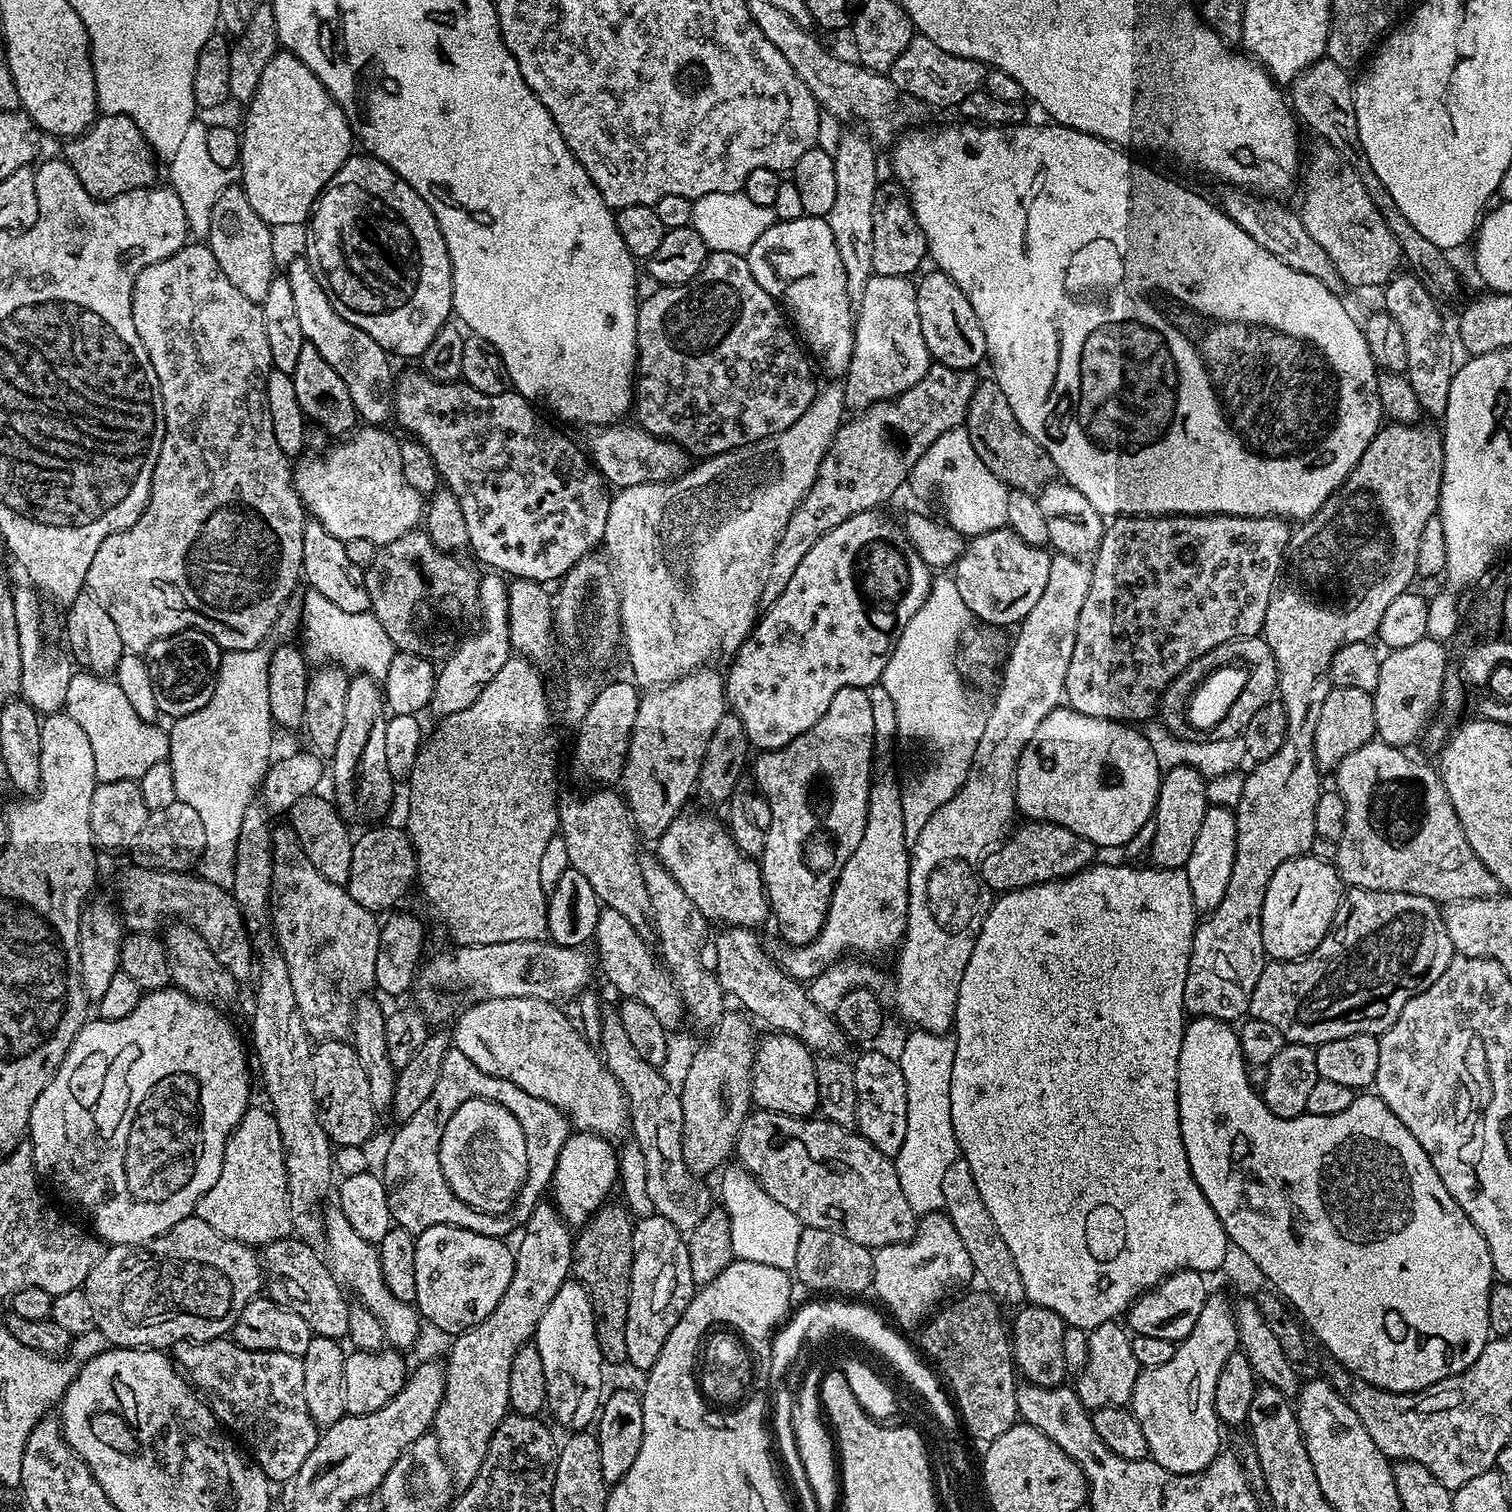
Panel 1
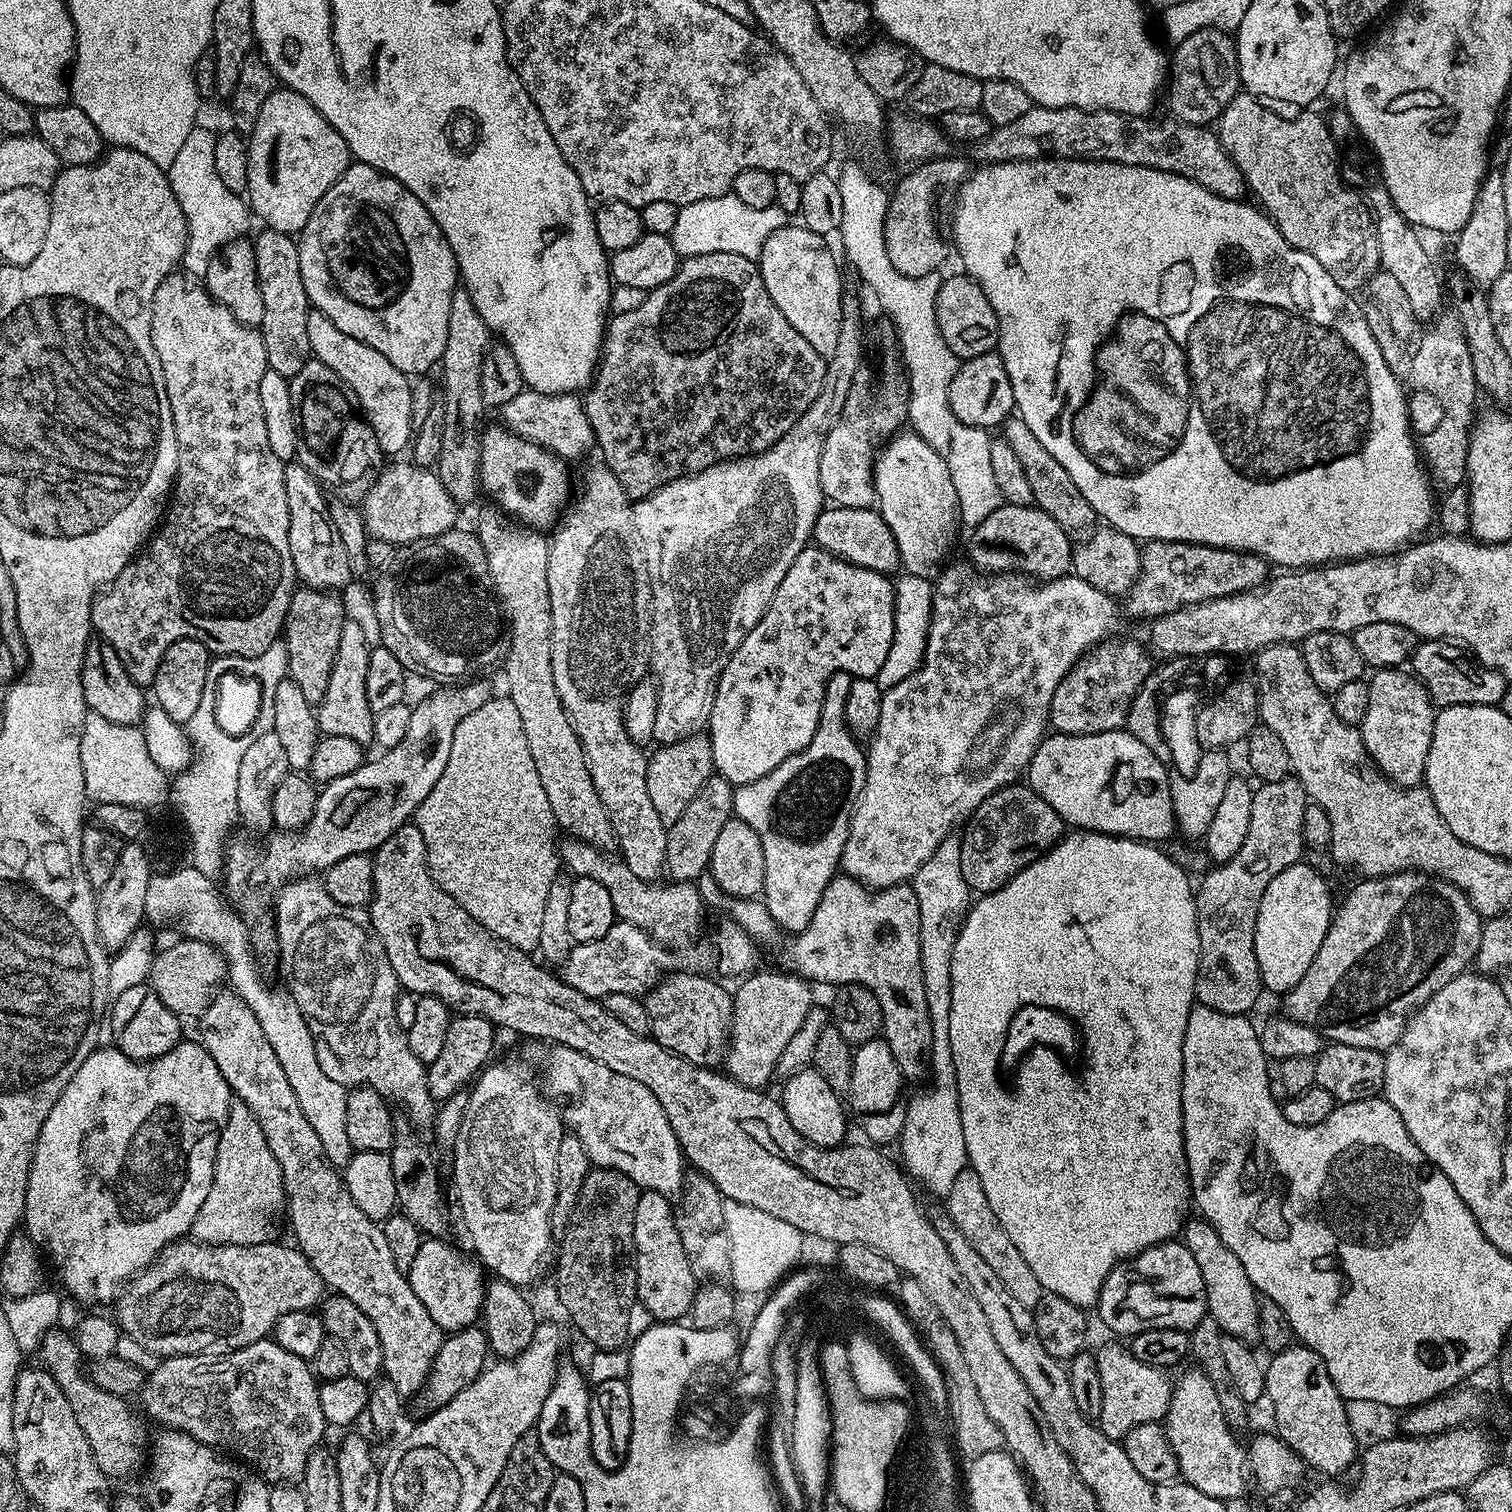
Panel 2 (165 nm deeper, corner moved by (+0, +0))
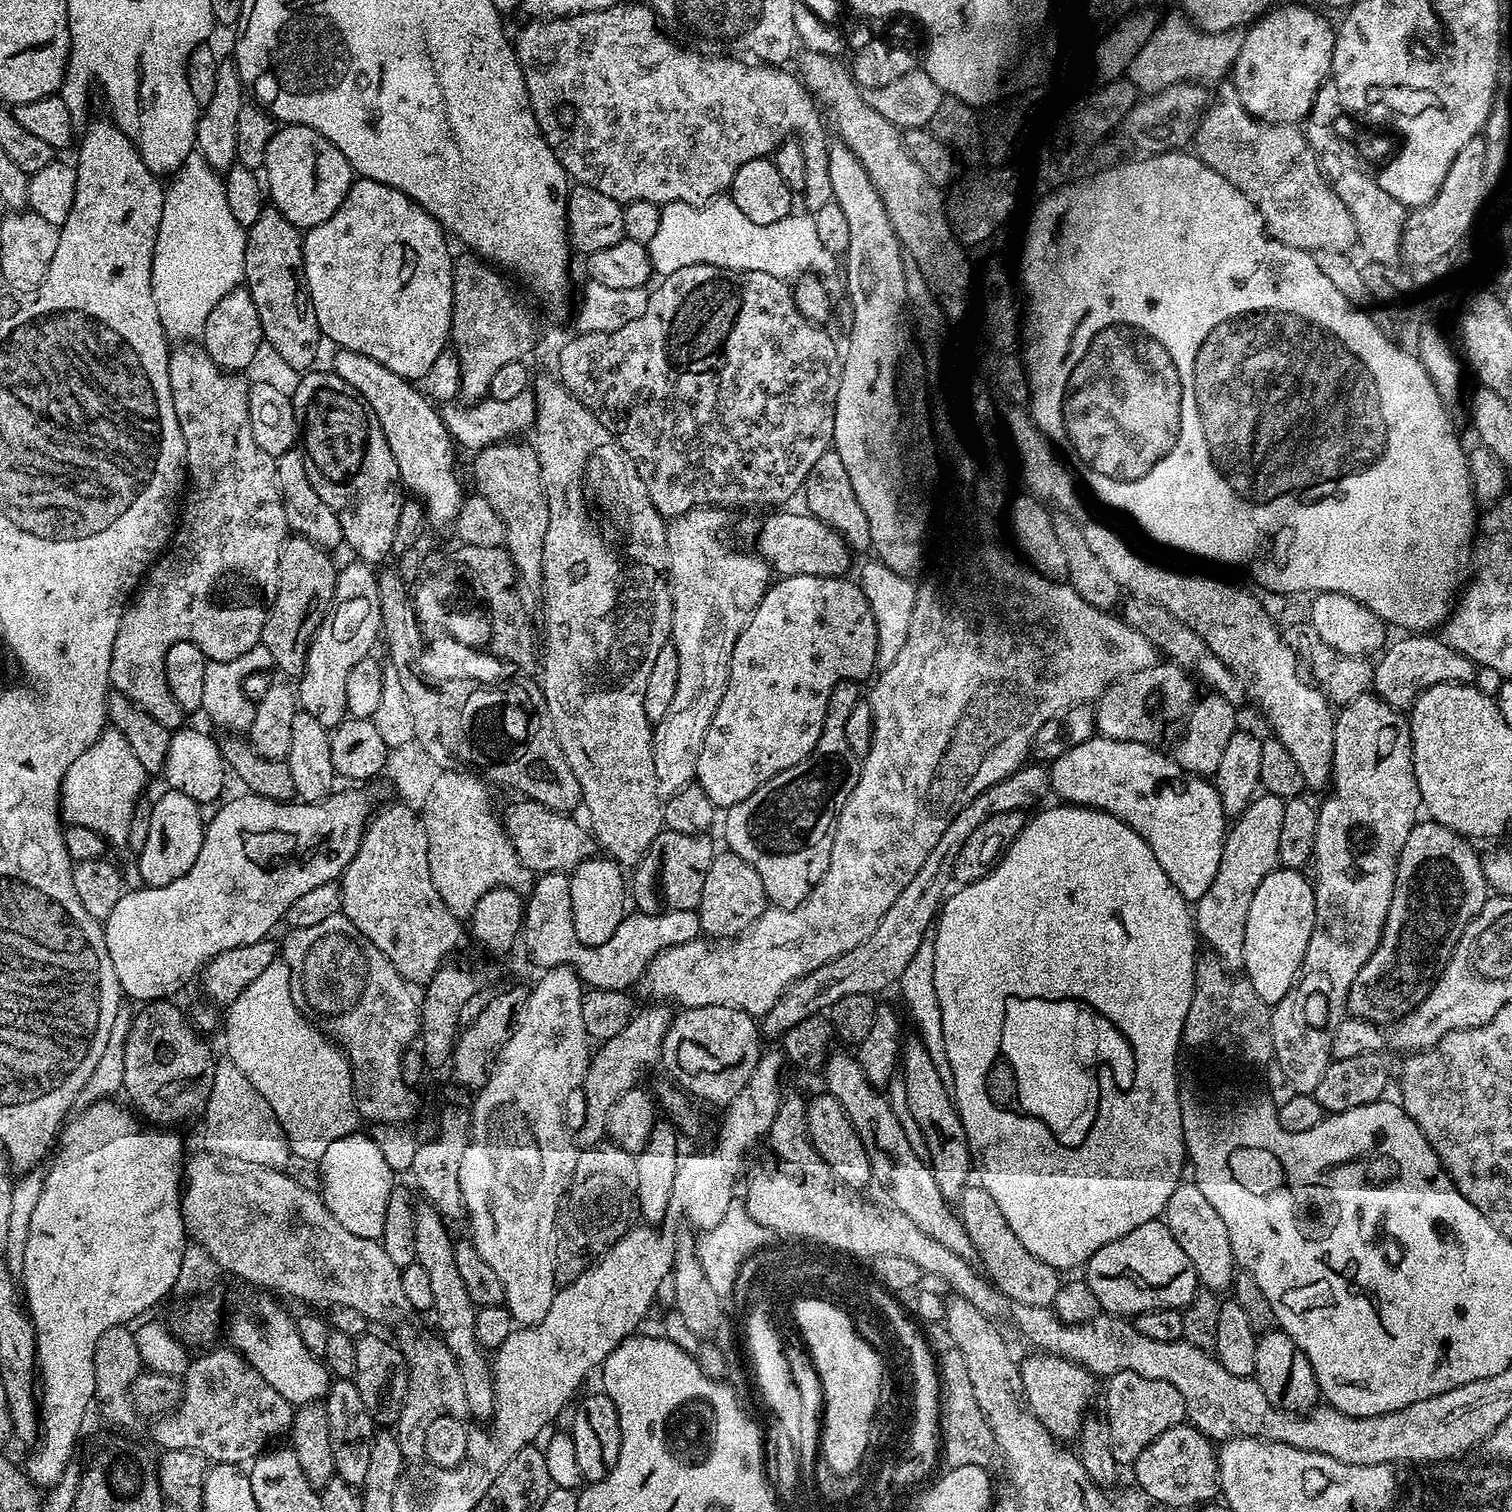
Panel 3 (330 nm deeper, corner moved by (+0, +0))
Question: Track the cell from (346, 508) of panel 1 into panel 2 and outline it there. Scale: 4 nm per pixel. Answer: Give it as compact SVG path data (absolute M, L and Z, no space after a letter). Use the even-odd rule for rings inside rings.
M411 462L391 464L381 471L362 500L362 513L369 537L397 546L407 546L416 540L451 532L457 527L458 506L452 501L450 494L446 494L446 488L442 486L435 471Z

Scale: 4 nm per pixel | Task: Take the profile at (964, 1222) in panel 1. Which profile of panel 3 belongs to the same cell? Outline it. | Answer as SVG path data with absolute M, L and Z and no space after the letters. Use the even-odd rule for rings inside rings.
M984 1187L964 1188L958 1201L958 1215L962 1226L966 1226L966 1234L970 1234L970 1242L974 1242L976 1260L984 1266L983 1273L996 1291L1012 1302L1022 1302L1022 1306L1052 1306L1062 1283L1061 1273L1046 1266L1042 1258L1034 1258L1034 1254L1030 1254L1030 1250L1018 1242L1006 1218L1002 1218L998 1202L990 1198Z

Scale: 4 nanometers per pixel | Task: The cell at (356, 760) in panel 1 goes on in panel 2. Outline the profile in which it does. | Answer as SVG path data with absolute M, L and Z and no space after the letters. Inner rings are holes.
M345 619L342 638L338 638L338 654L334 658L334 670L330 670L330 683L320 704L315 705L316 727L325 736L345 736L354 742L368 746L373 743L374 722L370 702L366 702L366 670L370 667L373 645L358 621Z

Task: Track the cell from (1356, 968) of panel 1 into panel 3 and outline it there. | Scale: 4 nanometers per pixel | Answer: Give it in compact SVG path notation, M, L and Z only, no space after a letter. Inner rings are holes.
M1431 818L1421 819L1412 827L1396 867L1396 893L1384 924L1384 933L1374 954L1352 983L1348 995L1347 1011L1355 1019L1391 1026L1404 1016L1409 1016L1427 998L1436 977L1447 967L1462 934L1490 899L1481 853L1476 853L1471 847L1475 848L1467 839Z

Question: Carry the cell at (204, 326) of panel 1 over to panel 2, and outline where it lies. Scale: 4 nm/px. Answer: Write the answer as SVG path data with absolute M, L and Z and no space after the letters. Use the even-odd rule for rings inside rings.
M173 274L165 276L154 294L150 338L158 354L158 362L162 362L166 398L170 398L170 414L174 418L174 434L178 442L176 483L172 485L170 503L152 539L92 602L92 626L95 635L110 646L114 646L118 658L122 658L122 666L126 666L126 674L130 674L130 678L141 686L152 685L161 658L170 645L179 640L202 642L202 646L206 646L209 653L216 656L262 654L271 644L277 643L292 601L293 591L298 584L294 562L290 558L290 509L286 506L285 461L280 460L278 454L274 454L274 450L270 450L270 438L266 435L266 418L262 415L262 401L258 391L262 383L262 374L270 370L266 362L266 346L262 342L259 327L238 322L238 318L234 318L234 314L230 314L226 306L219 304L208 293L208 289L199 279L188 274Z

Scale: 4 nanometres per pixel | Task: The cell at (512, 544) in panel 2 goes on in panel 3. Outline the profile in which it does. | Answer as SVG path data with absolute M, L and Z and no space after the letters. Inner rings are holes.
M515 439L504 440L501 444L491 444L486 446L481 452L475 453L472 460L472 480L476 483L475 491L494 508L497 514L502 518L504 527L503 547L512 560L515 568L515 586L516 593L520 595L520 601L524 603L525 608L535 609L542 600L542 546L546 542L546 526L550 522L550 514L546 506L544 497L544 487L542 478L538 470L538 458L531 443L516 444Z

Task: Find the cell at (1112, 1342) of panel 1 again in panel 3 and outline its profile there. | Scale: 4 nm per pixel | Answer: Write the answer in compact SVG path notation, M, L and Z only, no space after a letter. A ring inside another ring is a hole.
M1116 1372L1107 1377L1102 1388L1106 1419L1110 1426L1110 1438L1114 1458L1120 1466L1135 1464L1138 1454L1158 1438L1158 1434L1166 1434L1170 1426L1185 1423L1186 1413L1182 1394L1170 1386L1170 1382L1162 1382L1154 1378L1142 1378L1142 1374L1133 1372Z

